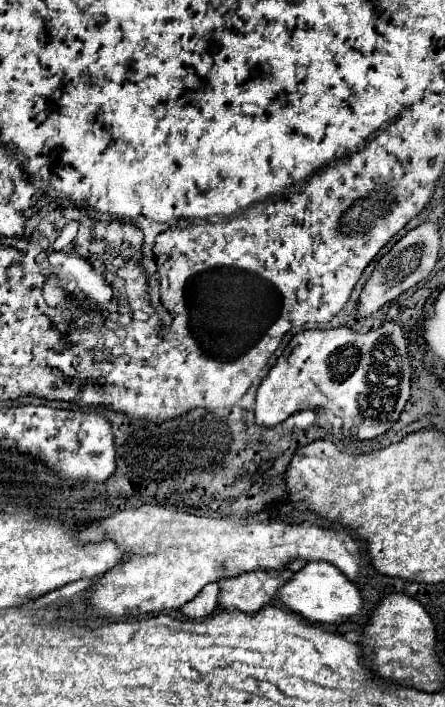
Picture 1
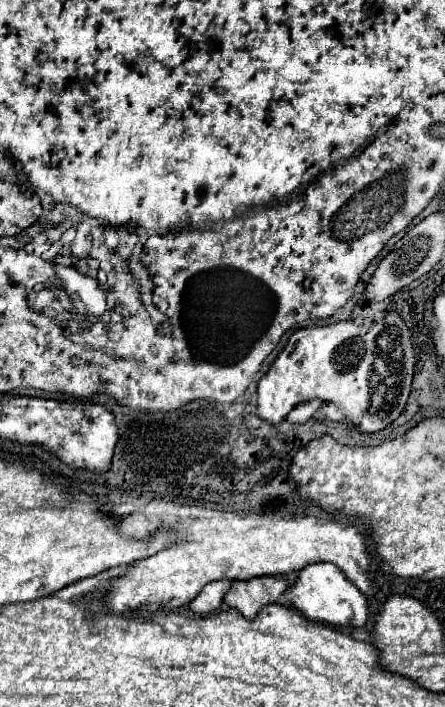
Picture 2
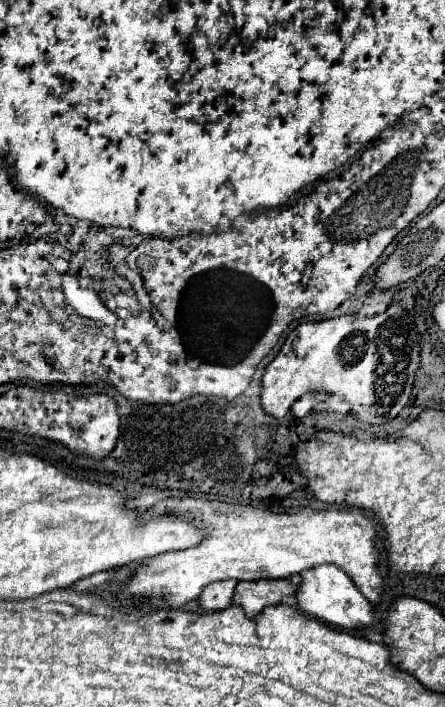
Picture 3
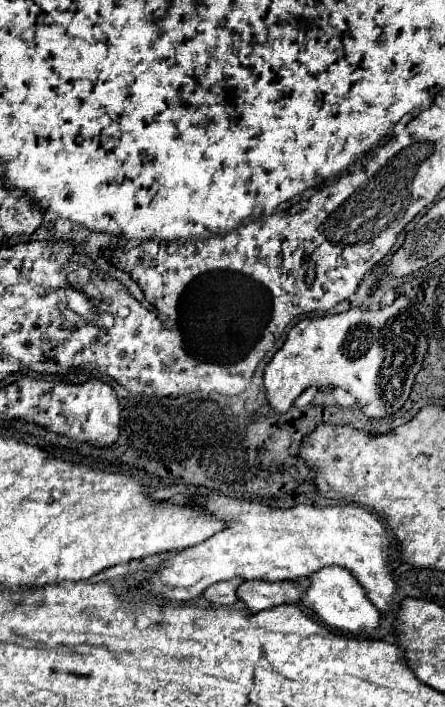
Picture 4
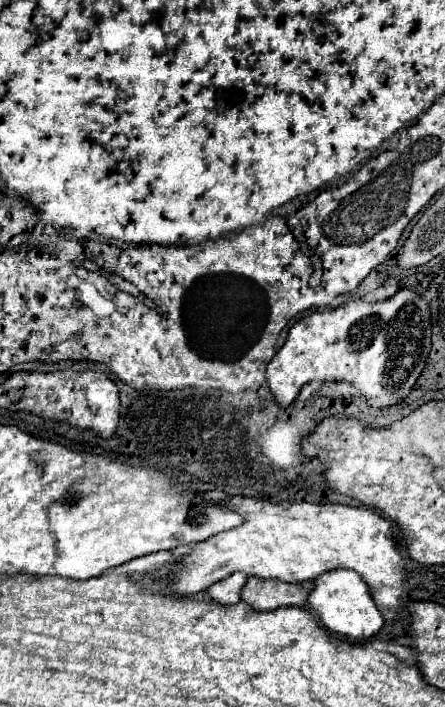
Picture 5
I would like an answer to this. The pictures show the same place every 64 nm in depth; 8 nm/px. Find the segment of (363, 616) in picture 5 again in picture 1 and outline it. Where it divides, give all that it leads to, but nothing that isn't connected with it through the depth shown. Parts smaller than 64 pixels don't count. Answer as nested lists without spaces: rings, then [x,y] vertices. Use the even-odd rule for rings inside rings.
[[[328,562],[306,564],[282,588],[278,588],[276,598],[292,612],[300,614],[310,622],[342,624],[346,620],[356,620],[362,614],[362,598],[358,588],[334,564]]]

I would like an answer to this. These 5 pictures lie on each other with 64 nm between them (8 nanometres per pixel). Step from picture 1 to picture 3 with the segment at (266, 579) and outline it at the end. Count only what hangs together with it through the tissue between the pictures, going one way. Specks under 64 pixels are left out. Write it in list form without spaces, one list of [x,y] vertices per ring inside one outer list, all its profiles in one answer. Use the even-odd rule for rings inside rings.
[[[300,576],[294,578],[278,578],[278,580],[254,580],[254,582],[238,582],[232,604],[240,606],[248,618],[256,616],[264,606],[282,602],[284,596],[294,596],[300,586]]]

